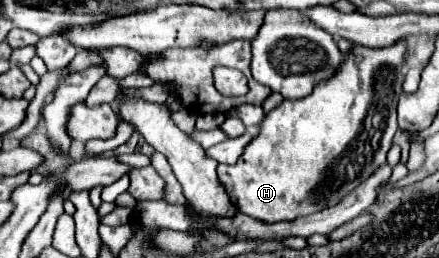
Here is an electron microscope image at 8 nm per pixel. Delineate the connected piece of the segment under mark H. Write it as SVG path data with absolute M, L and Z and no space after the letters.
M403 42L377 50L355 46L331 80L317 84L303 100L285 100L281 106L271 110L261 122L261 132L251 140L251 144L247 144L239 162L233 166L217 166L219 184L225 188L237 210L267 222L297 220L299 216L337 204L349 190L367 180L375 168L385 164L387 150L393 142L393 134L397 132L397 100L403 92L403 56Z

